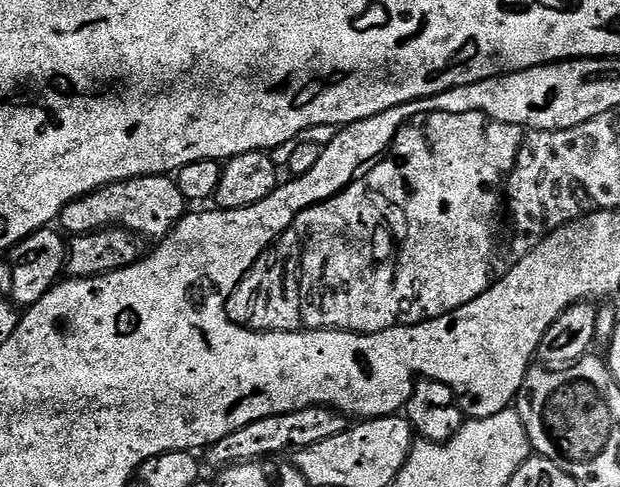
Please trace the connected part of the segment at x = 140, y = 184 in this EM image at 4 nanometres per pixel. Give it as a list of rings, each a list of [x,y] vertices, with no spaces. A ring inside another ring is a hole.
[[[154,174],[144,178],[130,178],[102,186],[92,194],[74,198],[57,219],[62,233],[67,236],[96,234],[98,230],[122,228],[144,239],[162,240],[188,213],[189,203],[181,196],[181,188],[174,177]]]

